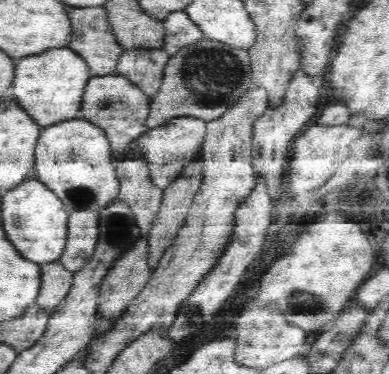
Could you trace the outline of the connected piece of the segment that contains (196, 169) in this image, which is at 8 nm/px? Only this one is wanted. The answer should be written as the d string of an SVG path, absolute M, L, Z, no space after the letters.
M200 159L182 172L181 178L165 189L164 199L154 219L151 231L145 236L147 263L153 272L160 264L166 249L175 241L178 229L186 218L191 200L201 184L202 165Z

